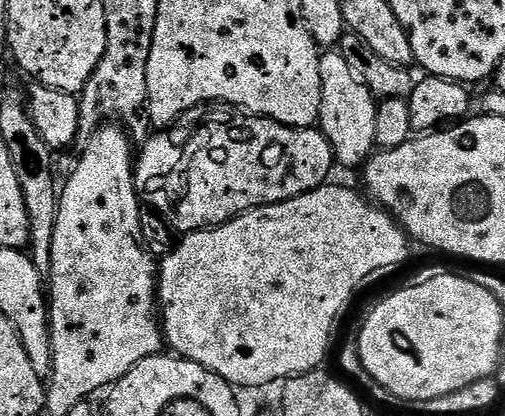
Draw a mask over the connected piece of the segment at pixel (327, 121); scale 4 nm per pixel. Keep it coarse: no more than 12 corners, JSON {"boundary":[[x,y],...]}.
{"boundary":[[321,52],[319,127],[334,161],[369,163],[378,99]]}

